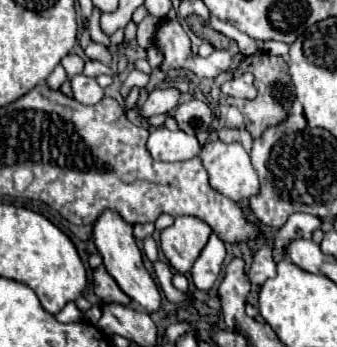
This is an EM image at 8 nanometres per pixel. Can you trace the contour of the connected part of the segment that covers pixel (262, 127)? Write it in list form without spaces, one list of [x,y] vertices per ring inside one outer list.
[[[253,54],[249,58],[243,60],[241,64],[241,72],[251,72],[255,76],[255,88],[257,88],[257,98],[255,100],[243,100],[243,104],[239,106],[239,110],[243,112],[245,116],[245,128],[247,132],[253,136],[253,138],[259,138],[269,126],[277,126],[281,124],[289,110],[291,110],[291,104],[295,100],[295,88],[293,88],[293,82],[289,78],[289,66],[283,58],[279,56],[269,56],[269,54]]]

